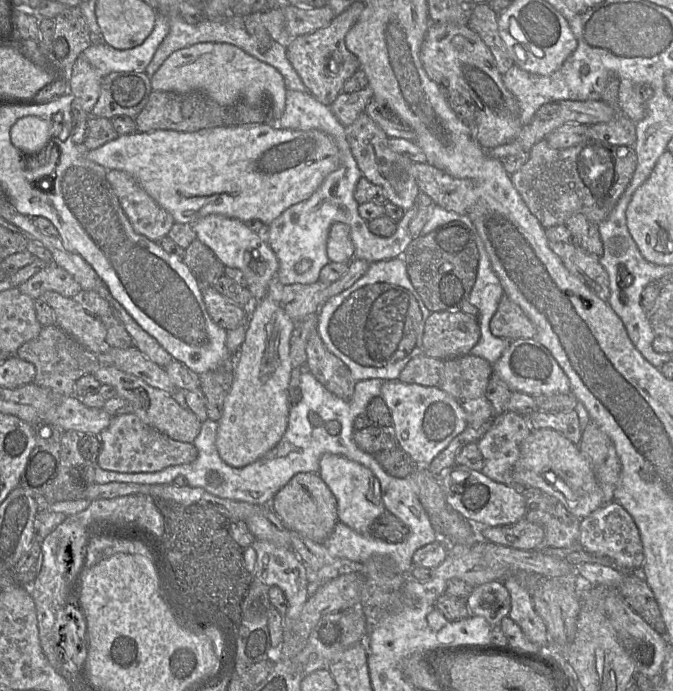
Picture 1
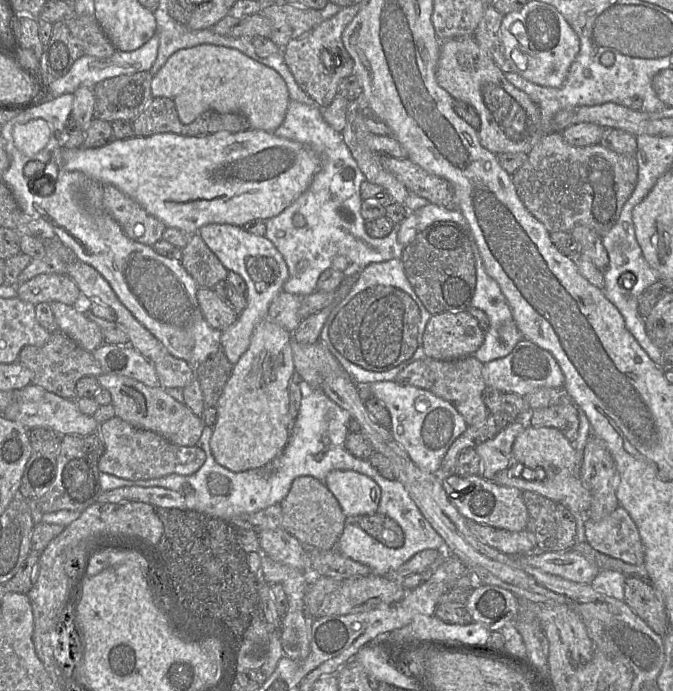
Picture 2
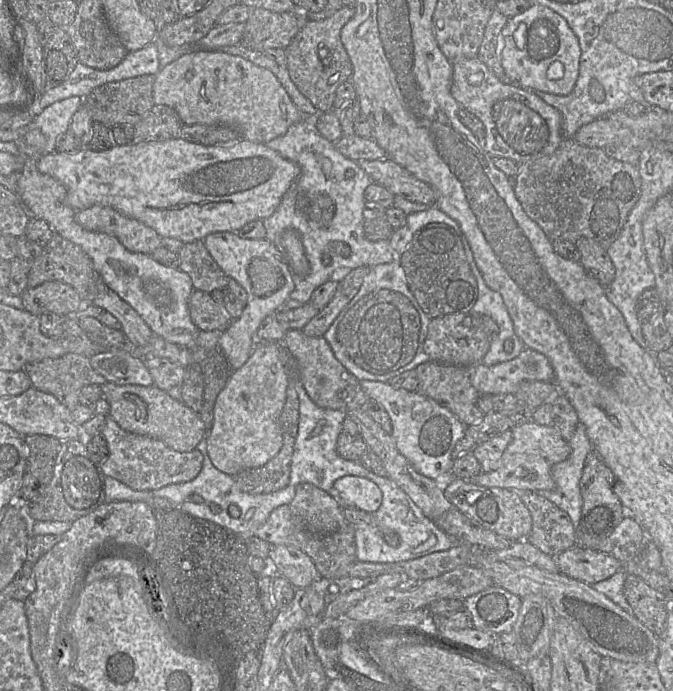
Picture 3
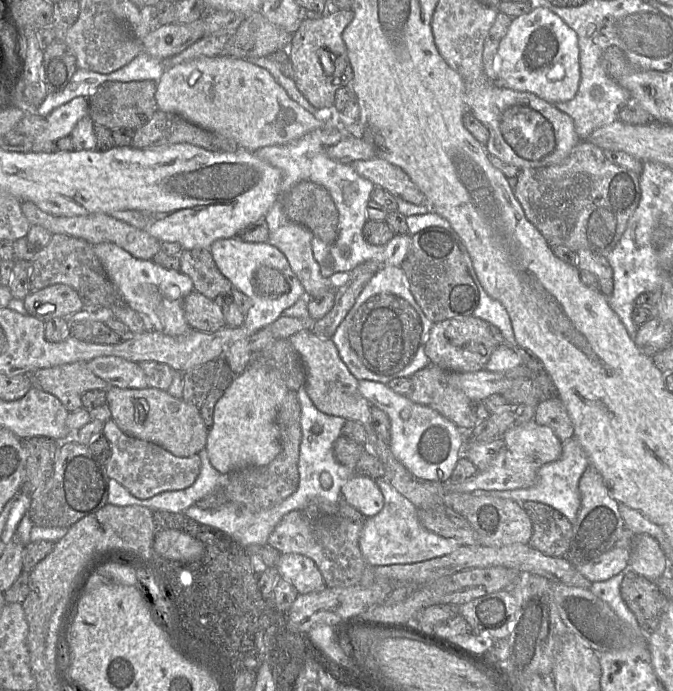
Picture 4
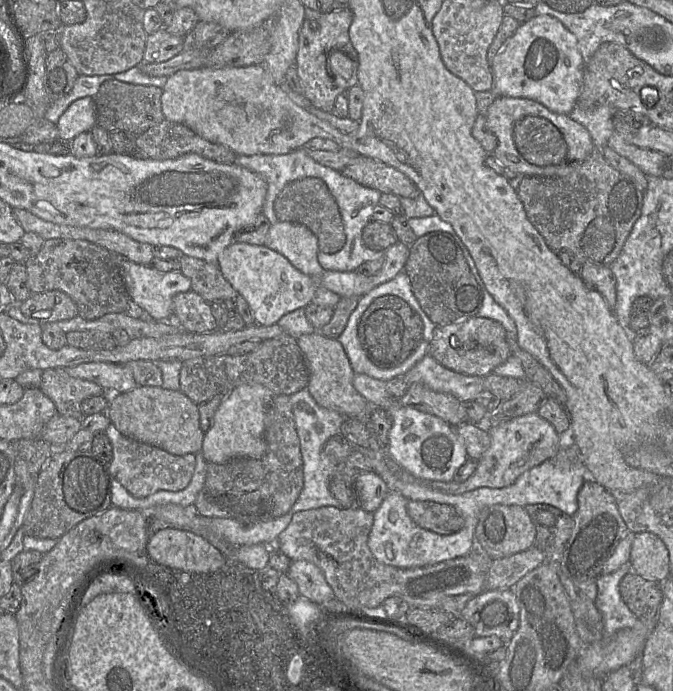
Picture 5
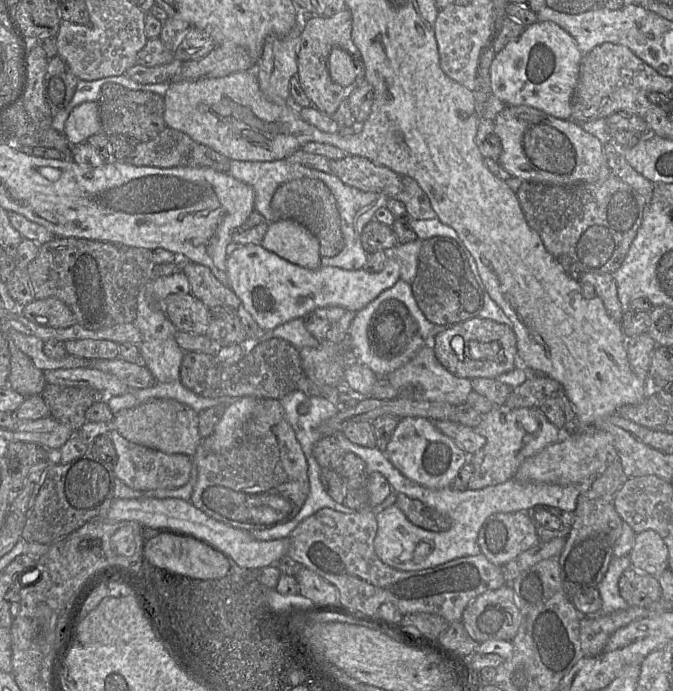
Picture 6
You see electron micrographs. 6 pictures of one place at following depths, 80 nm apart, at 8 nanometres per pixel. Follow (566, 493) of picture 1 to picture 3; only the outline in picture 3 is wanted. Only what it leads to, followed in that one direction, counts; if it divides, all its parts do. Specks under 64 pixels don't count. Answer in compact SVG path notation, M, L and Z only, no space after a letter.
M527 421L512 429L511 442L503 452L501 466L497 470L488 473L481 472L474 478L466 480L483 487L529 490L532 492L552 490L555 487L555 482L551 475L551 467L566 460L570 454L569 443L558 430L534 421Z

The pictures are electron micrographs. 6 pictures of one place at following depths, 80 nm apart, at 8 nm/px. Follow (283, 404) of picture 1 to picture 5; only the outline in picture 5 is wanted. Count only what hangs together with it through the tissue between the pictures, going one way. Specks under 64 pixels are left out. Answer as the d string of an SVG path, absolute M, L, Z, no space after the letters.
M261 384L240 385L224 396L215 413L212 427L205 433L202 453L207 462L221 464L237 457L263 457L267 451L265 414L275 397L272 390Z

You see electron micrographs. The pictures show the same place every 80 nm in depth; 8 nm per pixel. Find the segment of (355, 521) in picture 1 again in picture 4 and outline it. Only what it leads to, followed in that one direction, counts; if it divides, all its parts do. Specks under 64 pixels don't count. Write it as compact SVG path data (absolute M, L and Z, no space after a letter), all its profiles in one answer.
M355 474L341 487L341 496L364 517L372 517L381 511L384 497L375 480L363 474Z

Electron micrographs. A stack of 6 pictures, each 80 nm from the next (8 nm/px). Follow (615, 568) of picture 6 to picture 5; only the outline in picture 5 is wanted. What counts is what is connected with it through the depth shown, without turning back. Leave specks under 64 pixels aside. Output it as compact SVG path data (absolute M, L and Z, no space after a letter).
M628 561L616 571L596 578L598 591L595 604L604 623L603 639L610 639L617 631L638 623L638 618L624 603L619 591L621 579L630 571L631 564Z

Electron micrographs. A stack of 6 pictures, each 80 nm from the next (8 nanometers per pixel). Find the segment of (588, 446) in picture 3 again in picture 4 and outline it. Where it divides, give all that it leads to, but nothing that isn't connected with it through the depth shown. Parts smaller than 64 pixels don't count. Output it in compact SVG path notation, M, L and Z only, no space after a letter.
M571 437L562 442L562 455L558 460L546 463L538 469L537 480L533 486L514 490L476 490L472 494L510 499L521 507L525 501L541 502L561 512L573 525L580 507L579 481L589 465L584 450L578 441Z

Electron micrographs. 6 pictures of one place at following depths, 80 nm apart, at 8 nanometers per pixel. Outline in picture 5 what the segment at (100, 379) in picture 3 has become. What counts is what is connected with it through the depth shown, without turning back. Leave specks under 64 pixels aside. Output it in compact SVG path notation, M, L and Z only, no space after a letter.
M63 368L42 372L39 389L55 404L59 415L82 419L84 399L106 393L100 385L70 376Z

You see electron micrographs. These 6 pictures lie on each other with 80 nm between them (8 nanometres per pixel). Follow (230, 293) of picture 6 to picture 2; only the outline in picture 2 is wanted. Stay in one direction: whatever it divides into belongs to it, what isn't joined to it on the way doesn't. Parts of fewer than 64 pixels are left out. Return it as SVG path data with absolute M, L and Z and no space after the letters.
M192 234L182 249L181 264L200 288L213 288L228 276L228 270L199 234Z

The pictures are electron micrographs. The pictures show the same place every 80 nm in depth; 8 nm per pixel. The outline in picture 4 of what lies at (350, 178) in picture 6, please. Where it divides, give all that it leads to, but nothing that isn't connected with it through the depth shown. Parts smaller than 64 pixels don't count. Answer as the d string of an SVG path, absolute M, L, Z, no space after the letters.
M379 157L354 161L350 165L361 177L368 179L375 186L385 189L397 198L417 205L427 203L424 194L399 166Z

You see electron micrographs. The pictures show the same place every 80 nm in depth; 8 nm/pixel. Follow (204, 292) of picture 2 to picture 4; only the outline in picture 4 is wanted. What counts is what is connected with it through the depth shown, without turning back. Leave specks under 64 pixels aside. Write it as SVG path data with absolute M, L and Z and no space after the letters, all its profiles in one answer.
M193 290L184 299L184 315L192 329L212 333L225 325L225 320L214 300Z

